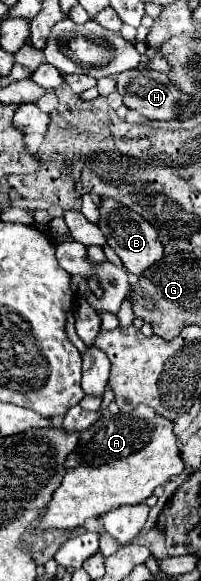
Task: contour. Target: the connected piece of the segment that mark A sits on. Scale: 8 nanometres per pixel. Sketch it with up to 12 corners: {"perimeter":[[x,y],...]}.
{"perimeter":[[104,413],[36,533],[142,503],[184,463],[172,421]]}

